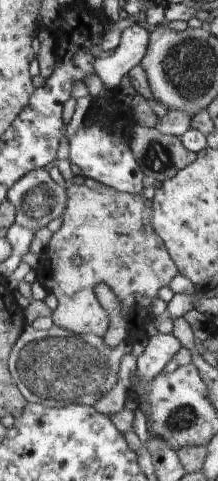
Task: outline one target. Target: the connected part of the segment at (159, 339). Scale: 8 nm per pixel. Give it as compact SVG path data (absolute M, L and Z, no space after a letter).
M157 333L152 338L149 339L144 352L138 357L137 365L138 372L140 376L139 388L135 391L142 396L139 399L140 408L147 414L149 407L145 402L145 396L147 395L147 386L151 383L151 380L158 376L166 364L176 358L178 352L182 348L182 342L178 340L175 334L161 334Z

